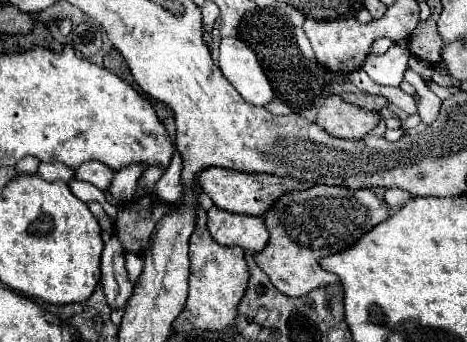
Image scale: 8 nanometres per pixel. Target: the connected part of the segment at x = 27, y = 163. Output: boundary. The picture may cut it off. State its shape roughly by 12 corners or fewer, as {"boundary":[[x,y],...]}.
{"boundary":[[26,156],[16,164],[18,172],[34,174],[38,158]]}

